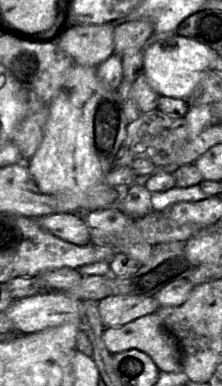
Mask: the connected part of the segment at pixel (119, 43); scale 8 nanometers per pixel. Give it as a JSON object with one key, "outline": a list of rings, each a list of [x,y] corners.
{"outline":[[[134,20],[116,26],[113,33],[114,54],[122,57],[143,50],[153,32],[153,25],[148,20]]]}

